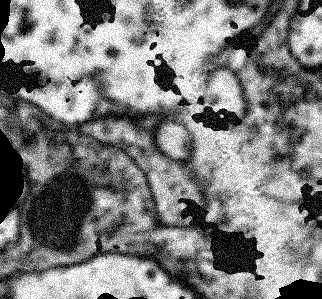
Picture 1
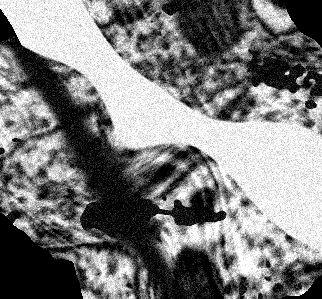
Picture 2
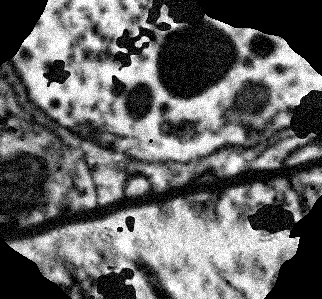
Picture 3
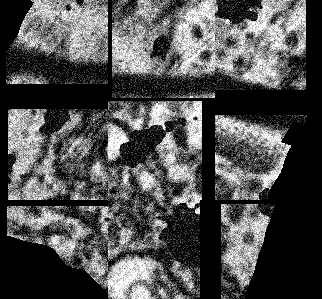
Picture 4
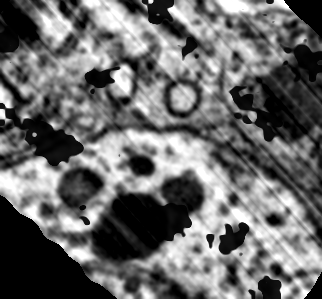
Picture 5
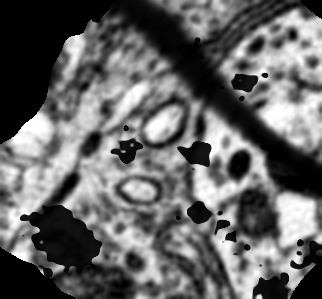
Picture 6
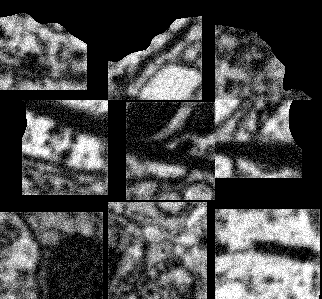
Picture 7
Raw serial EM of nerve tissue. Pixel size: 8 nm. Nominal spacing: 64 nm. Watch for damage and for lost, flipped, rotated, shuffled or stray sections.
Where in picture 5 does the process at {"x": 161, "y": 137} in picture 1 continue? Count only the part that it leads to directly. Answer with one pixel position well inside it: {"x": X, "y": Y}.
{"x": 181, "y": 96}

